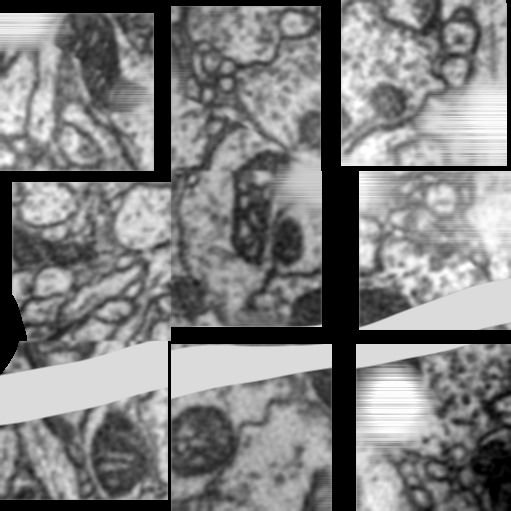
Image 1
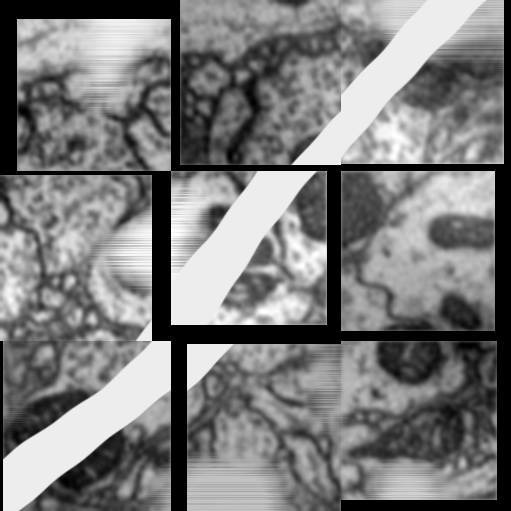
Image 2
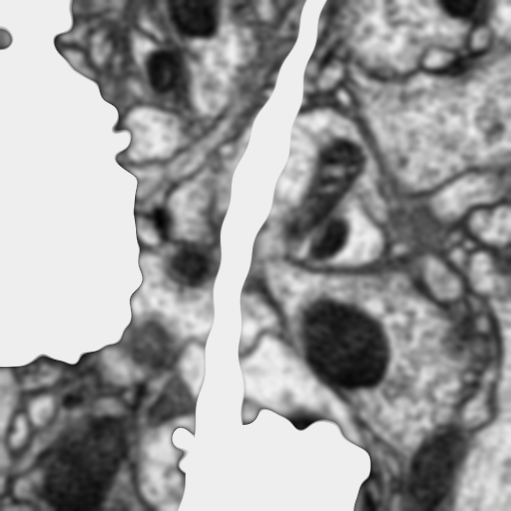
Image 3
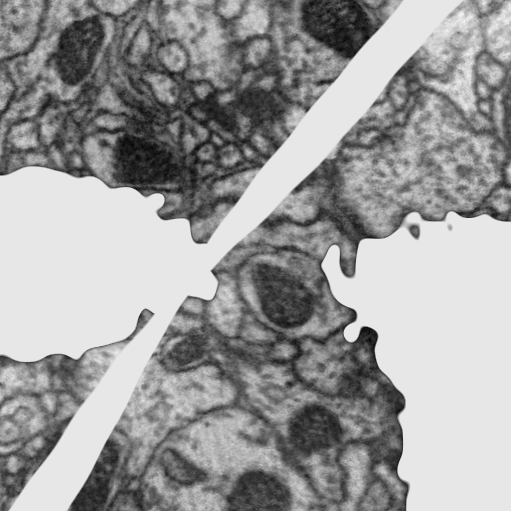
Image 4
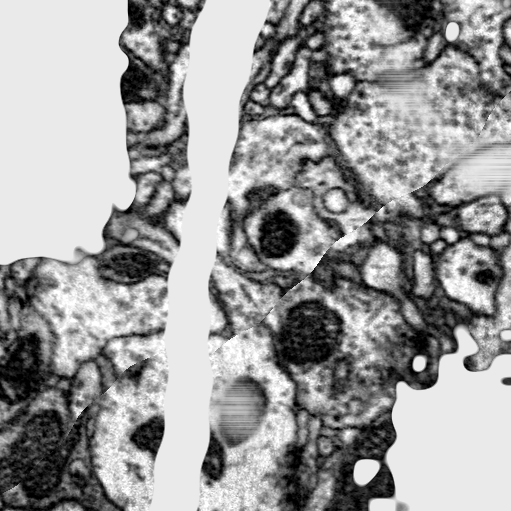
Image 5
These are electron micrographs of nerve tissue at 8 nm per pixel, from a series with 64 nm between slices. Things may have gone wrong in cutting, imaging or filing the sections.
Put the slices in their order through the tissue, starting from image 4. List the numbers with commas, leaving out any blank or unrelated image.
4, 5, 3, 2, 1

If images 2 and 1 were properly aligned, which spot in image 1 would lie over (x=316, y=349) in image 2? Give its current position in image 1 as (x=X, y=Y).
(x=201, y=265)

